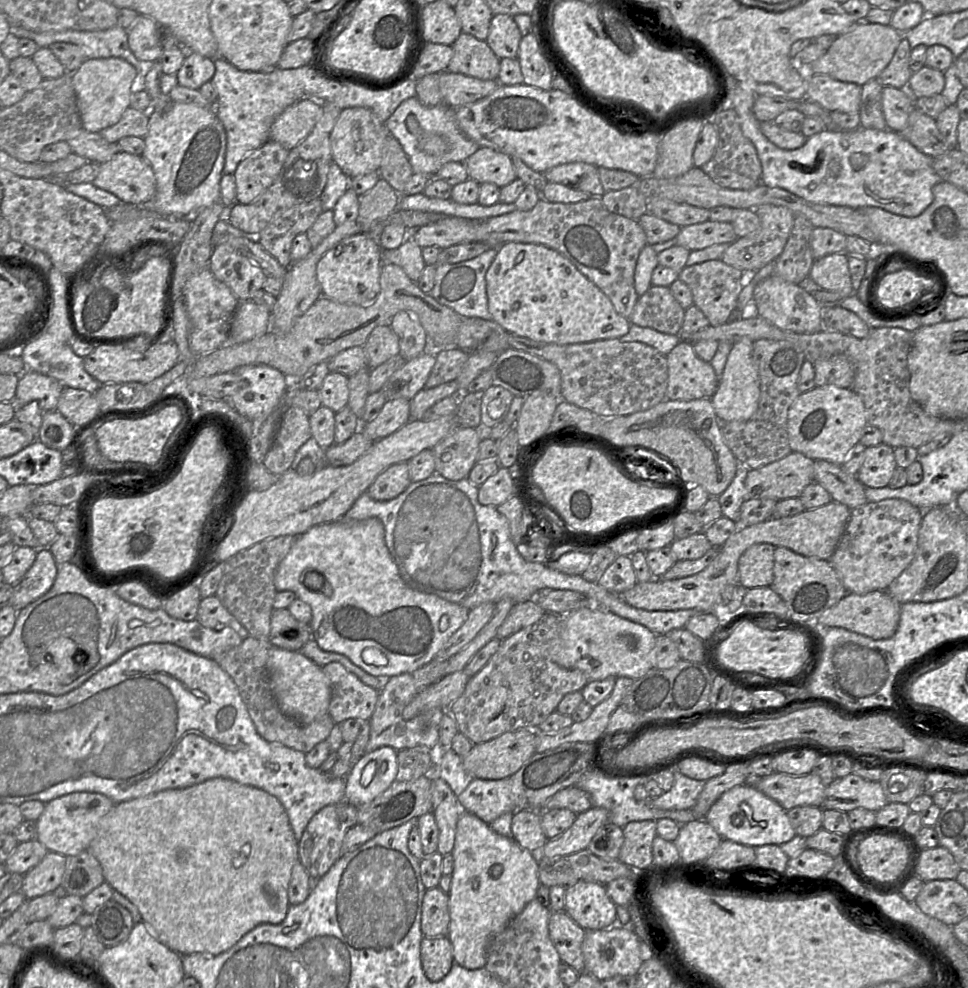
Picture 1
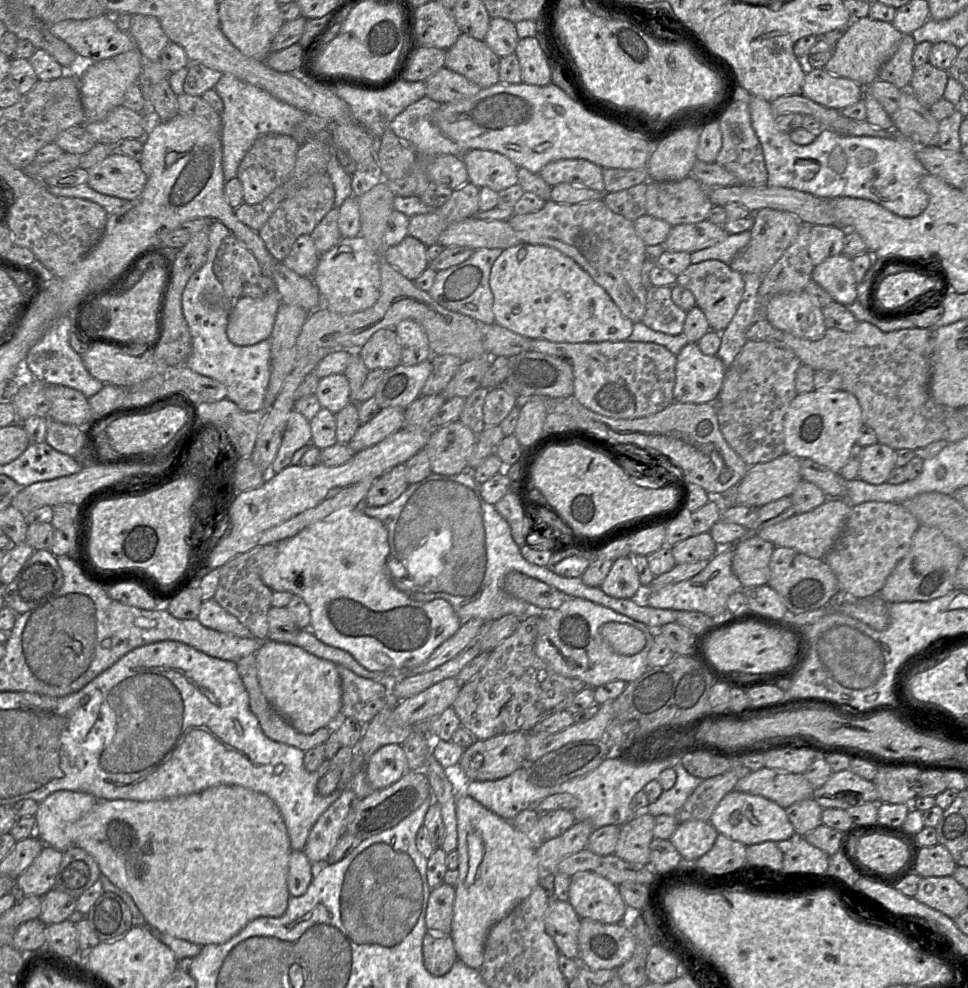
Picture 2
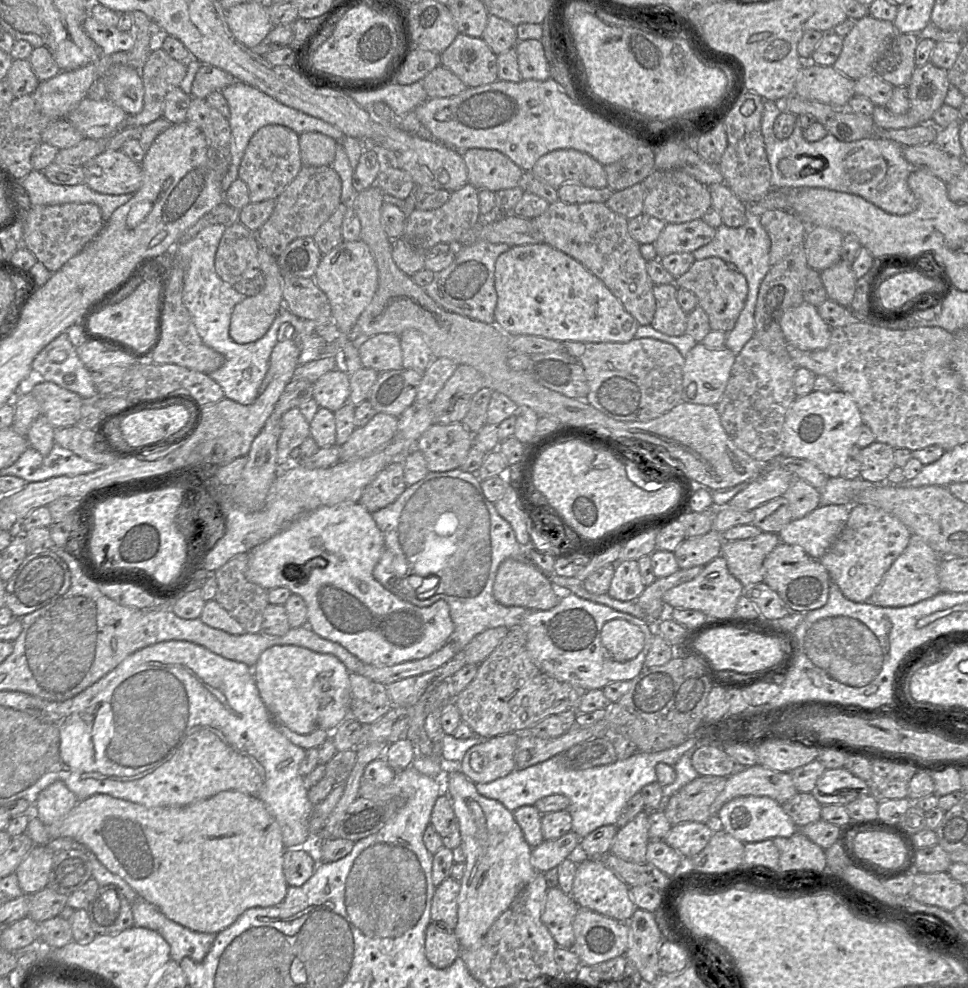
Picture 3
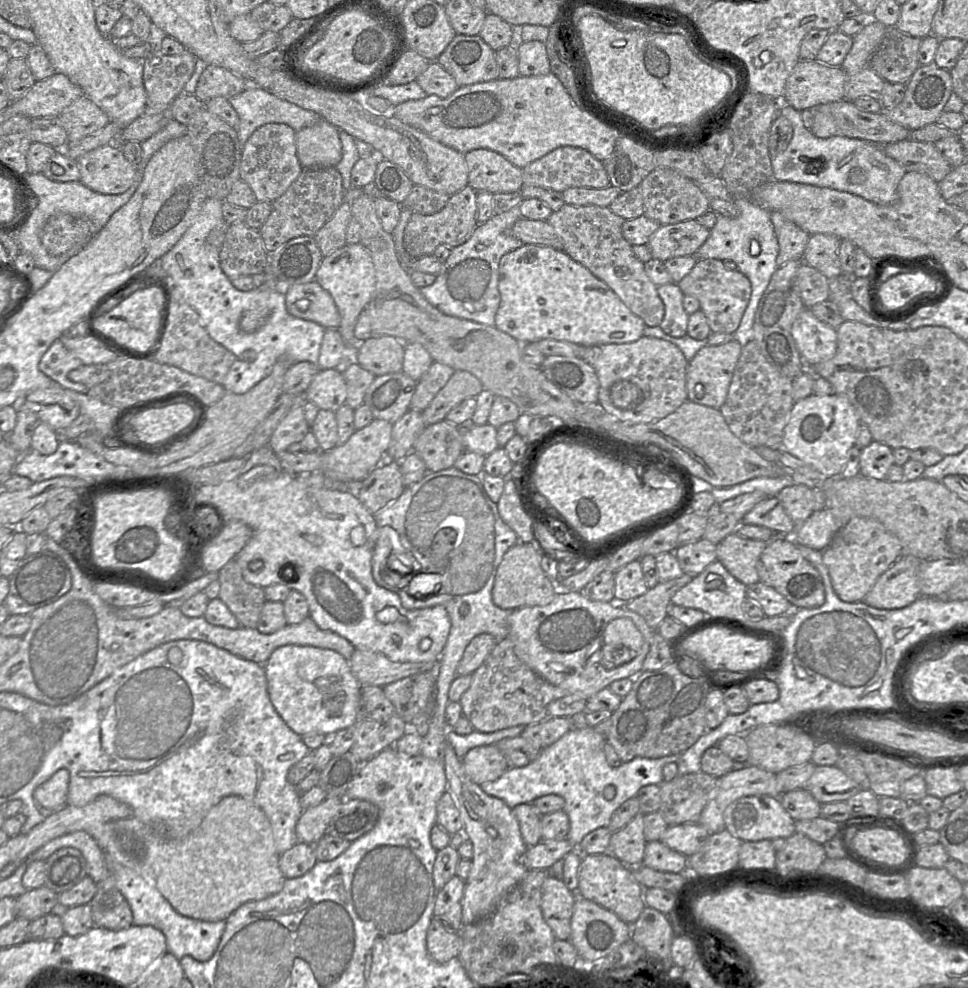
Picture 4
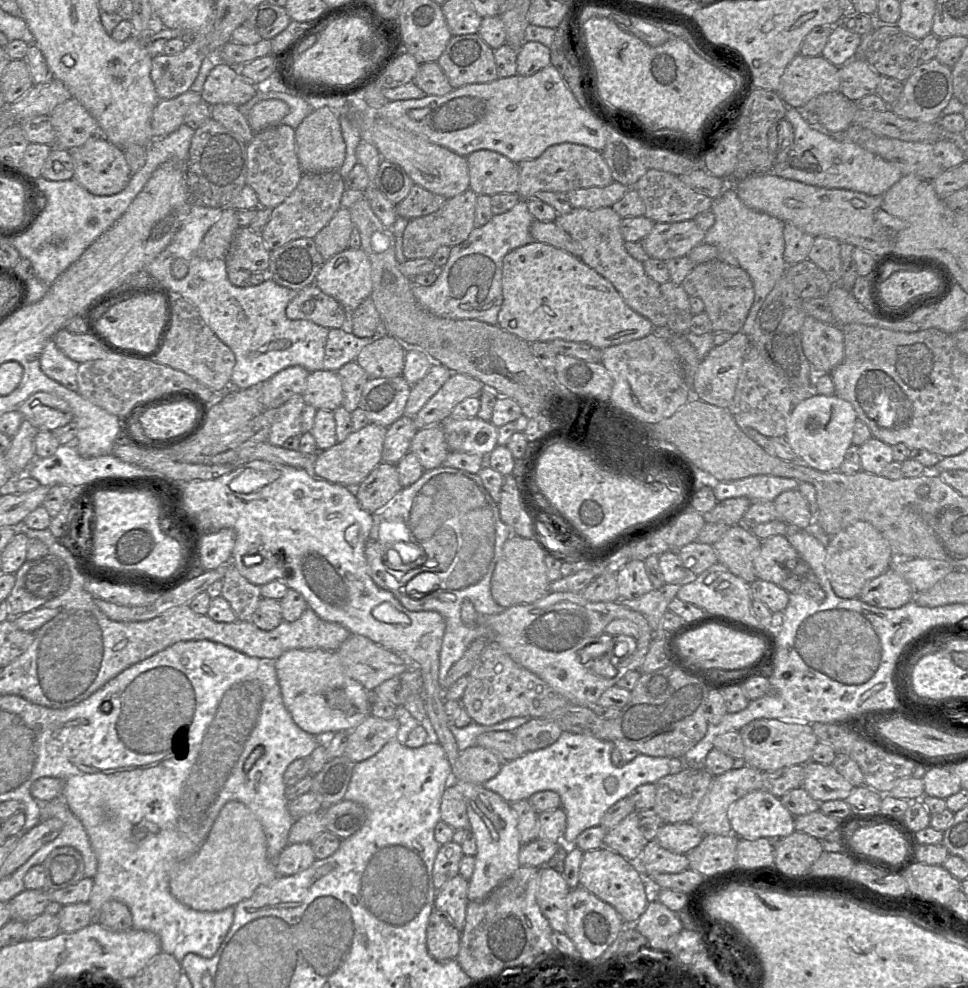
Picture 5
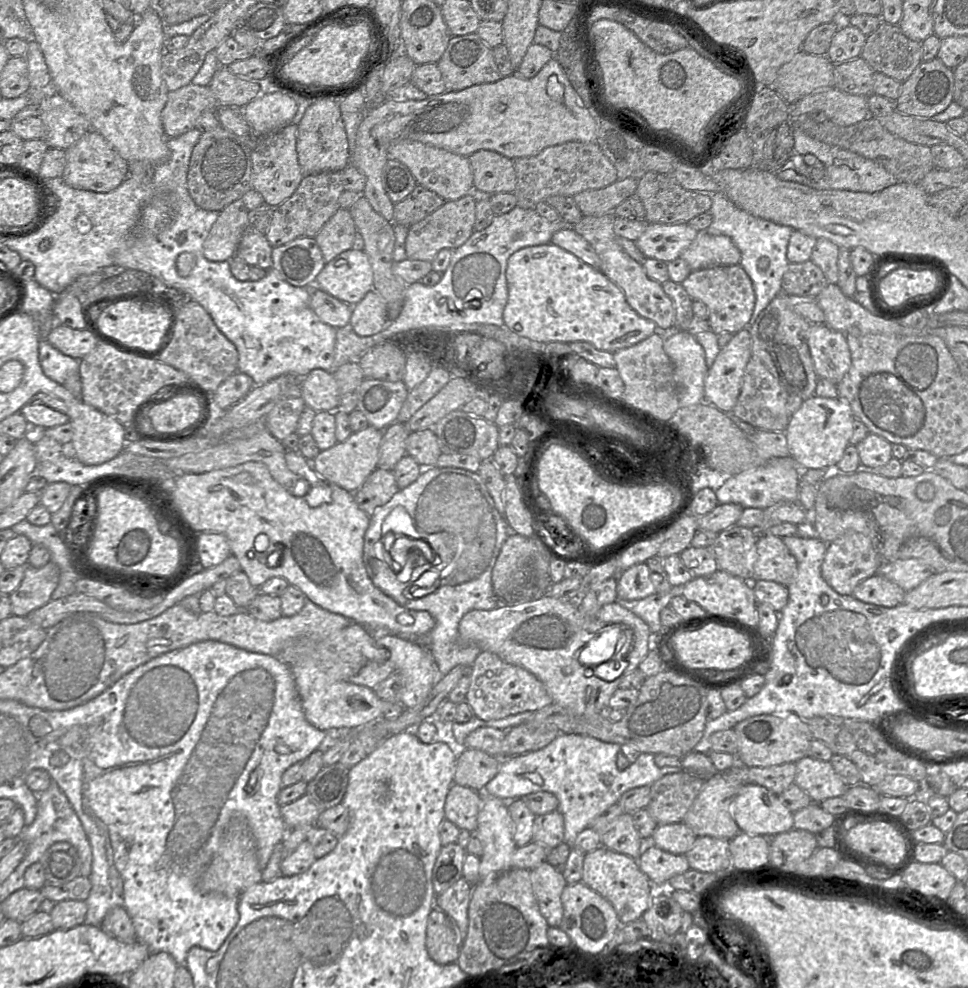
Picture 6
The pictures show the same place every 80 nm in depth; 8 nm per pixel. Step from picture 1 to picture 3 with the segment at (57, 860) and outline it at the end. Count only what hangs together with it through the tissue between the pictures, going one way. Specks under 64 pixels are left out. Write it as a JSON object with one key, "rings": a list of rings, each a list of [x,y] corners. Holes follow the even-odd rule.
{"rings":[[[35,845],[23,859],[15,873],[25,895],[33,895],[47,887],[55,854],[47,846]]]}

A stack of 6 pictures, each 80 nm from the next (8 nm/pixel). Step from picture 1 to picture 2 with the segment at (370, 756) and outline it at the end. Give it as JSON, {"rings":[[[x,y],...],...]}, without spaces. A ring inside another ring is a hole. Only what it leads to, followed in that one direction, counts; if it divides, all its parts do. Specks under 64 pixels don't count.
{"rings":[[[401,744],[381,747],[367,761],[366,780],[374,790],[382,790],[397,782],[407,772],[407,760]]]}

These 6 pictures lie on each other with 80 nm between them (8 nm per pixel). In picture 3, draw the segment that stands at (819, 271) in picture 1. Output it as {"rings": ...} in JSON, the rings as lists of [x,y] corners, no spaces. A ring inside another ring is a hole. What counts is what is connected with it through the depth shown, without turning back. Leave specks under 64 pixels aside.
{"rings":[[[842,259],[820,271],[827,297],[838,304],[850,308],[856,288],[856,277],[851,265]]]}

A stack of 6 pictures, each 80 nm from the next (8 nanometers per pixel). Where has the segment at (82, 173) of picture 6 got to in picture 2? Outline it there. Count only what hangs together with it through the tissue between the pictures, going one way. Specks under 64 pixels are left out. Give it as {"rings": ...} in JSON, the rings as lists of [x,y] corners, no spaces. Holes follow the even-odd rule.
{"rings":[[[118,150],[90,167],[88,174],[92,189],[127,201],[138,198],[147,182],[140,161]]]}

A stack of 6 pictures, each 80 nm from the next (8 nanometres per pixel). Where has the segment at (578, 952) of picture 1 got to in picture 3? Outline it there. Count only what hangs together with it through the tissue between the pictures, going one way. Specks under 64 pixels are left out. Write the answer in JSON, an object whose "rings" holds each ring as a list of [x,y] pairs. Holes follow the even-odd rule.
{"rings":[[[559,887],[548,888],[541,920],[552,935],[556,947],[571,949],[573,944],[573,920],[578,905]]]}

